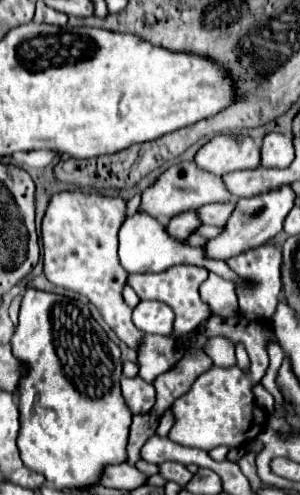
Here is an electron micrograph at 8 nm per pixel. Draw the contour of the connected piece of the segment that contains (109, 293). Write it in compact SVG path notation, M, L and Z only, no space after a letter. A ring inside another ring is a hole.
M56 193L48 205L48 211L44 215L42 221L42 245L44 245L44 273L48 277L50 283L64 287L64 289L72 289L84 297L88 297L88 301L92 305L96 305L96 309L102 313L104 321L110 325L110 329L134 351L138 351L138 347L144 341L144 331L140 331L138 327L134 327L132 323L132 309L128 309L128 305L122 301L120 295L120 287L124 287L126 283L126 271L120 267L118 263L118 229L124 221L124 207L126 203L120 197L100 197L100 195L84 195L84 193Z

